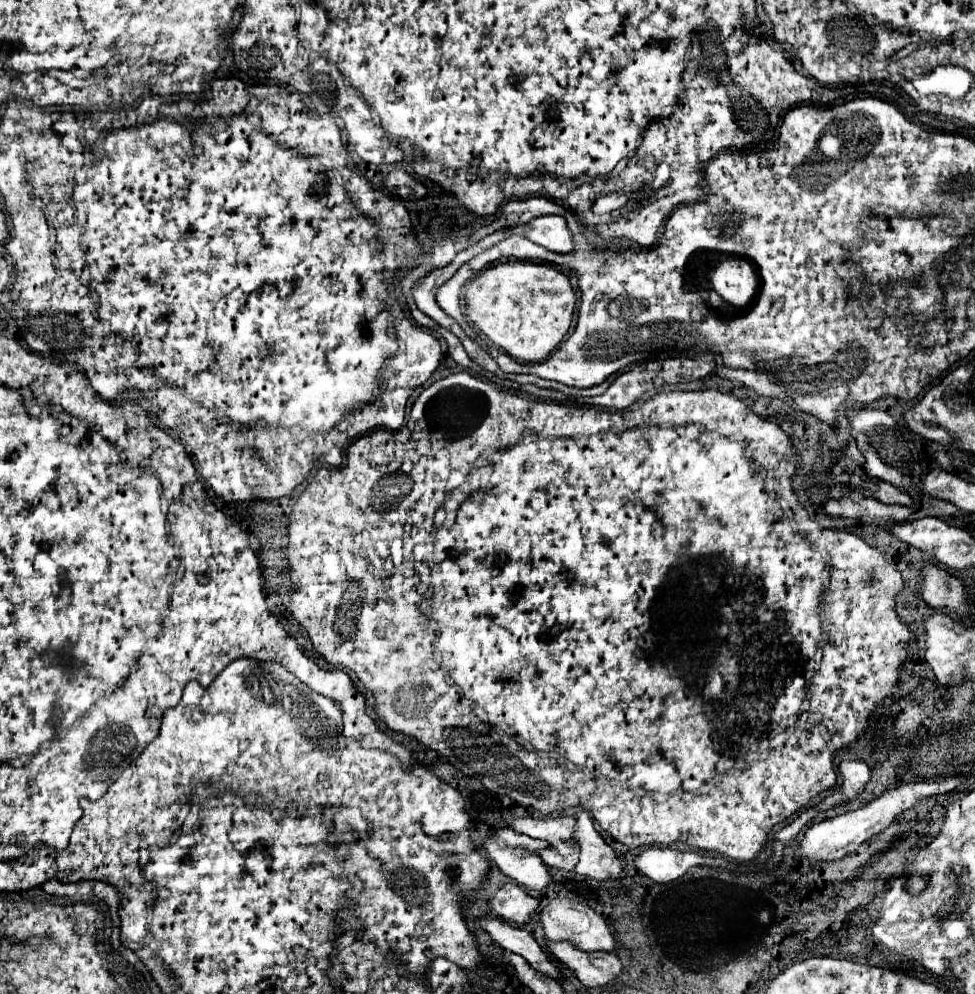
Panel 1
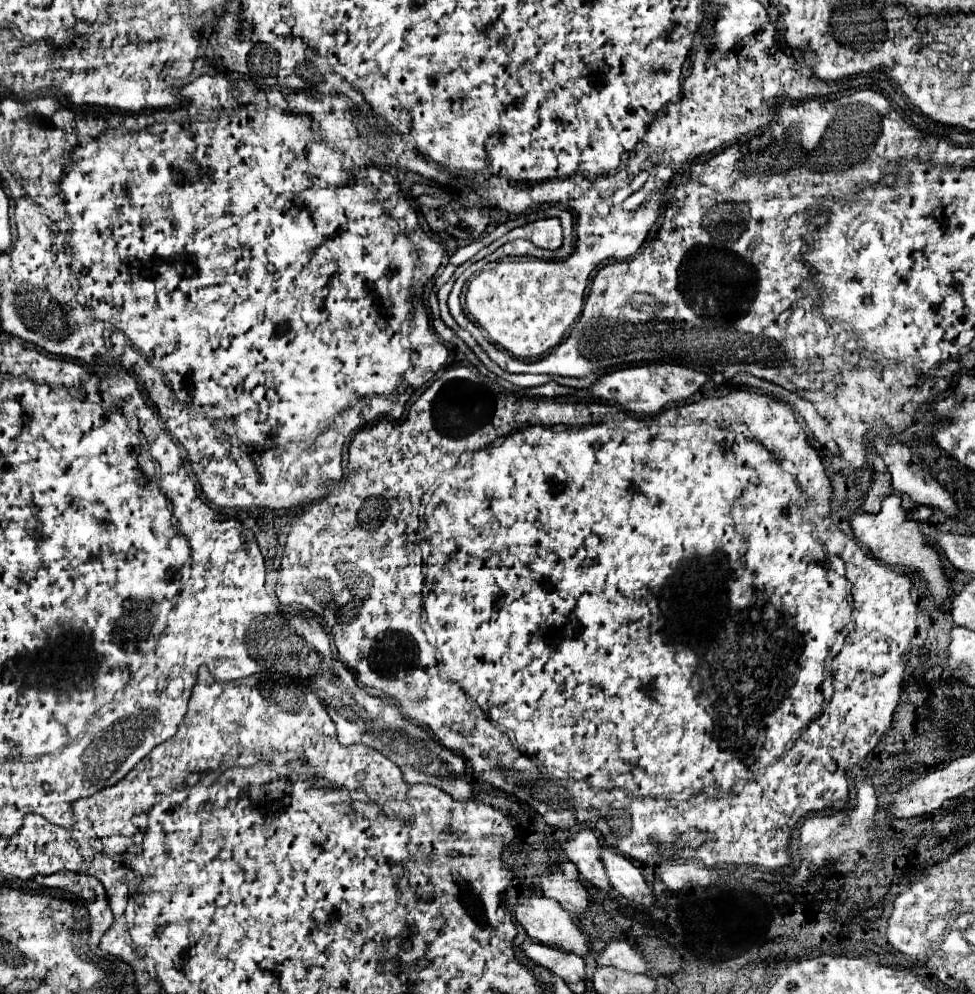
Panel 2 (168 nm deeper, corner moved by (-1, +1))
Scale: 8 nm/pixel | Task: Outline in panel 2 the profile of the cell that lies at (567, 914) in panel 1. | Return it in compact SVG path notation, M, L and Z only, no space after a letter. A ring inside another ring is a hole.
M611 939L605 941L603 951L599 951L597 955L597 965L609 965L609 967L617 967L629 973L647 973L647 967L641 959L639 953L635 953L635 949L621 939Z

